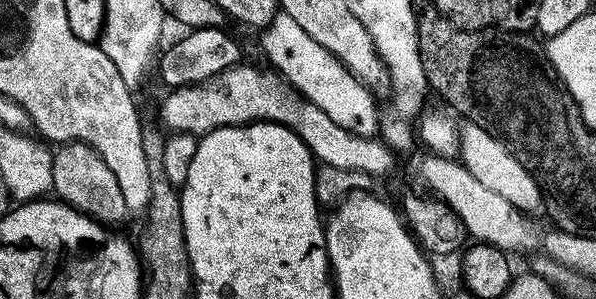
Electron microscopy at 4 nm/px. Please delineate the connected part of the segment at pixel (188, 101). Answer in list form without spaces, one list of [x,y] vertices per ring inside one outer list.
[[[235,65],[206,83],[172,89],[159,110],[164,124],[162,127],[169,128],[172,133],[200,136],[225,126],[278,122],[302,138],[318,163],[374,176],[392,172],[395,151],[393,147],[386,146],[380,137],[352,134],[347,132],[347,128],[339,128],[327,112],[320,110],[314,102],[305,101],[276,73],[245,65]]]

